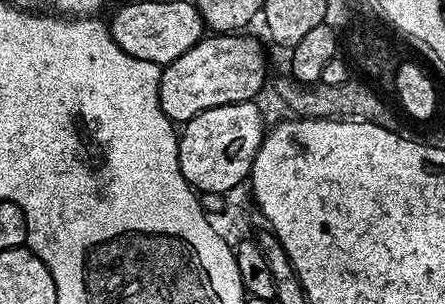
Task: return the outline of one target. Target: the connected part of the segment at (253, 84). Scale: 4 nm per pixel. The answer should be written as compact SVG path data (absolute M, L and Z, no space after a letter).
M211 33L199 40L189 53L181 53L162 68L159 77L159 104L172 123L187 123L197 113L221 105L250 103L267 79L263 47L247 33Z

